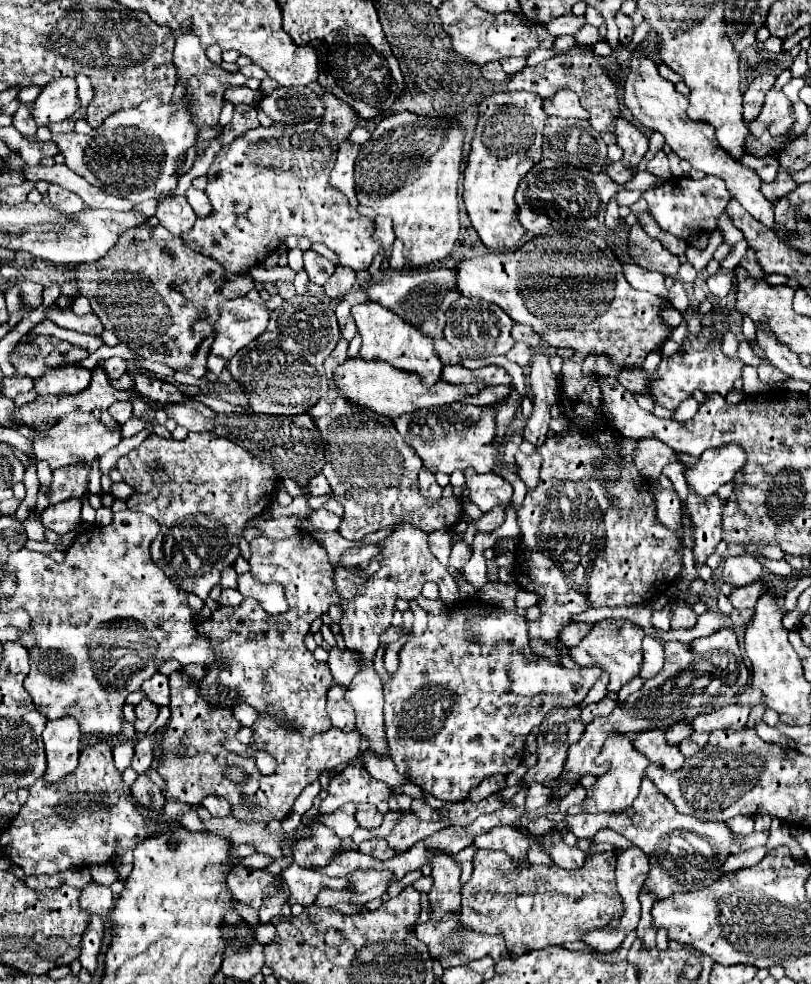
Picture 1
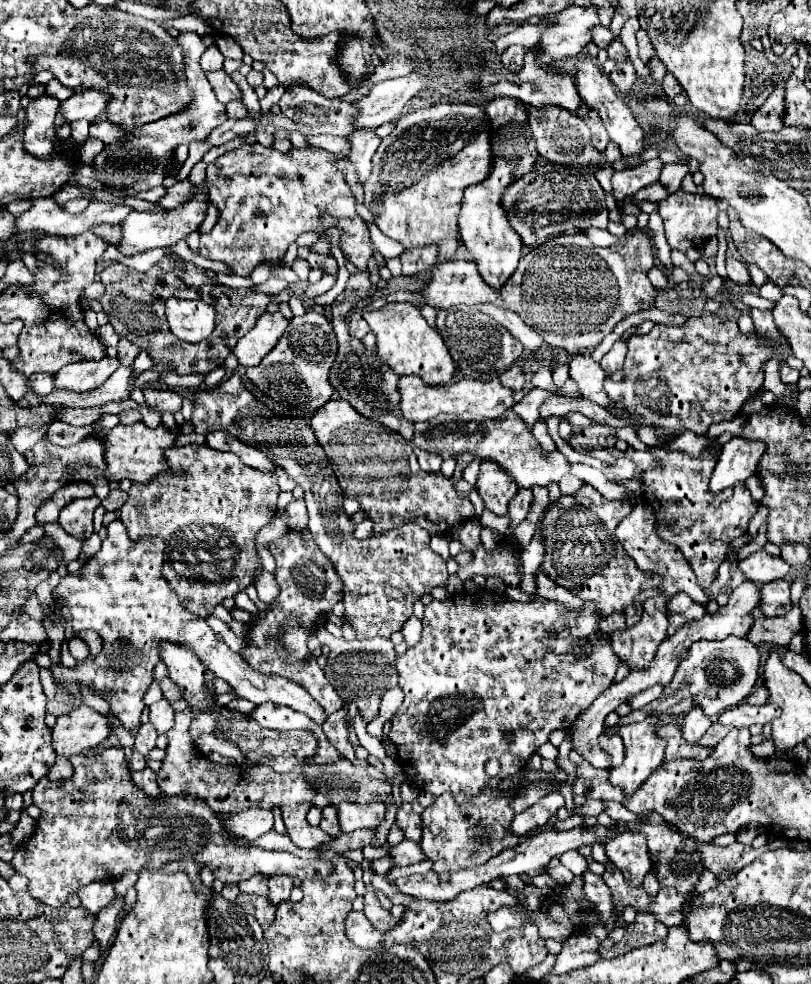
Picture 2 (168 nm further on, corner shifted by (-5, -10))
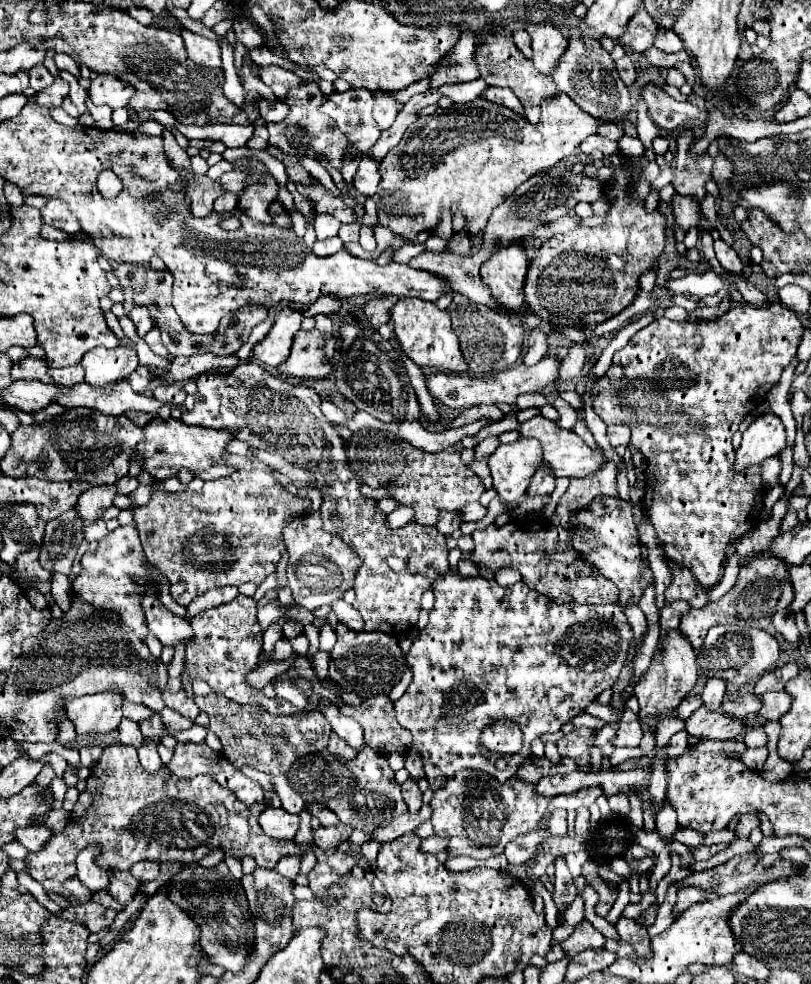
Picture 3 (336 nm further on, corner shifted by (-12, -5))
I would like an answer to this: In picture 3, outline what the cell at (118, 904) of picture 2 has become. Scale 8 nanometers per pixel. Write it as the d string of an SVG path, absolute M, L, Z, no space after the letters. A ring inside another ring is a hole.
M111 870L111 884L109 884L109 894L119 900L123 906L127 906L131 902L131 898L135 896L137 888L139 888L139 880L133 878L129 872L121 872L121 870Z

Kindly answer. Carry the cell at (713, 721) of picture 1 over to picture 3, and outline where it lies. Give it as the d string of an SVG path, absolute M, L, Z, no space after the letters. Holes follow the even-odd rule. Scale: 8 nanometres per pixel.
M785 690L781 692L767 692L763 694L763 710L759 710L759 714L763 718L769 718L769 720L779 720L789 708L791 708L791 694L787 694Z

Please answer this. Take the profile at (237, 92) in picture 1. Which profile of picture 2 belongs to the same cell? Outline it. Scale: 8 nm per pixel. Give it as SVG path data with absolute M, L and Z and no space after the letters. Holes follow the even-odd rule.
M214 71L214 73L206 73L206 75L208 75L208 81L214 89L214 95L220 103L230 103L230 101L240 101L242 99L240 87L224 71Z

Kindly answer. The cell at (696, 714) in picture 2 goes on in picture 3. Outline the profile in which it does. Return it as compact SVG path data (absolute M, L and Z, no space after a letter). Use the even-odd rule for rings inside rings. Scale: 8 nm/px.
M709 678L703 690L703 702L709 710L717 710L721 706L721 700L725 696L725 680L723 678Z

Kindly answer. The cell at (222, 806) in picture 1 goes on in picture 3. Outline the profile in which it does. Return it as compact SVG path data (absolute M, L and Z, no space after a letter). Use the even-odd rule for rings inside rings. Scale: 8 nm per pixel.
M267 806L267 810L263 810L263 814L259 816L259 824L265 830L265 834L269 834L273 838L291 840L299 830L301 818L299 818L299 814L289 814L283 808Z

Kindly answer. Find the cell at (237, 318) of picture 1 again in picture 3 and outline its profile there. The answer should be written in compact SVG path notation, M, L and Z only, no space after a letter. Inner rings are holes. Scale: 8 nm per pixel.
M283 308L277 314L277 322L269 330L269 334L253 348L253 356L263 364L277 368L281 362L287 360L293 344L295 332L301 328L301 312L293 308Z

